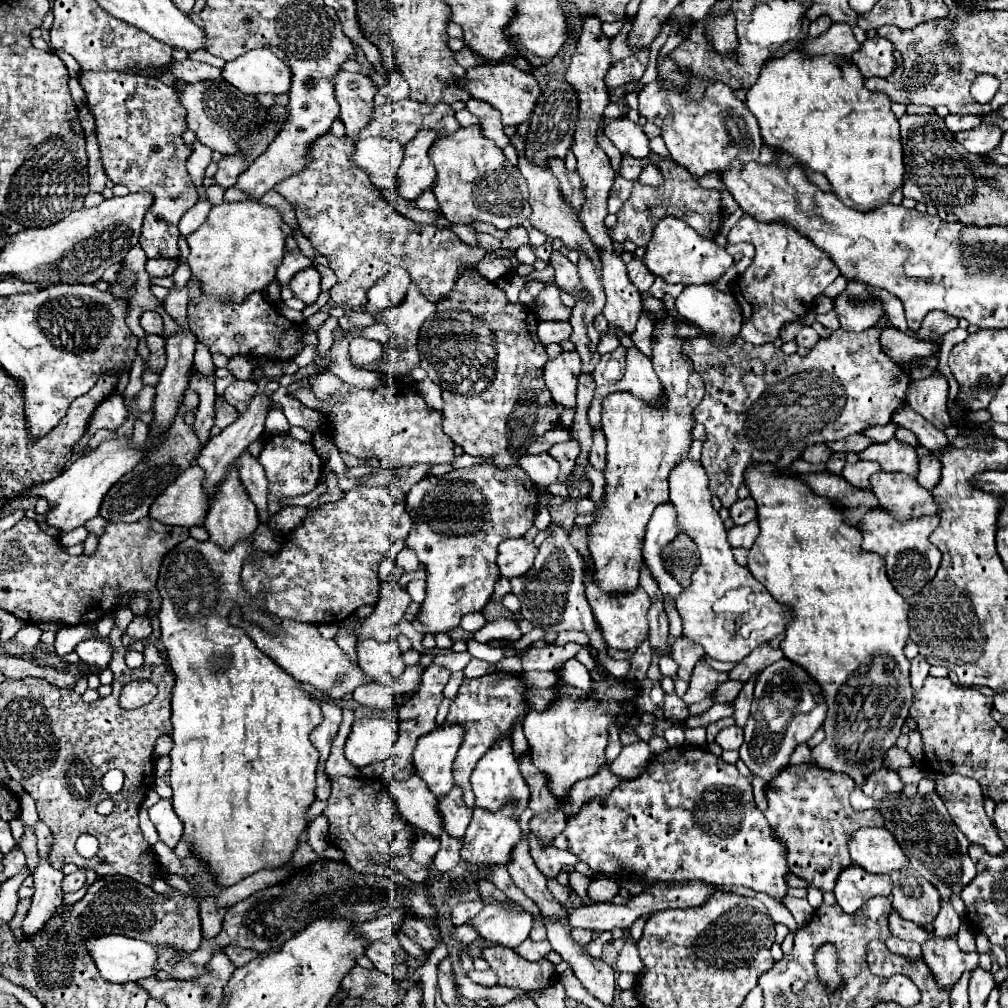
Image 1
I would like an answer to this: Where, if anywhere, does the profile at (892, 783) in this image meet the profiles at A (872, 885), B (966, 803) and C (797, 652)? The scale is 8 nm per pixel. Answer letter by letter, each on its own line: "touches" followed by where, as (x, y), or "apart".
A: apart
B: apart
C: touches (870, 775)

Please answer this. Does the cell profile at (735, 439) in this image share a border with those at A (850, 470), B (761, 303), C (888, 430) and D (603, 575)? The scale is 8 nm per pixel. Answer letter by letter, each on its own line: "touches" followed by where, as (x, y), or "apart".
A: apart
B: touches (752, 343)
C: touches (875, 426)
D: touches (696, 372)

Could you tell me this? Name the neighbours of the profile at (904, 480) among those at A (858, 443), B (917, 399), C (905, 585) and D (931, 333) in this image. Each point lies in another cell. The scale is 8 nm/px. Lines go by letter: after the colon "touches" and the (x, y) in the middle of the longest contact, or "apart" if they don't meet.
A: apart
B: apart
C: touches (906, 519)
D: apart

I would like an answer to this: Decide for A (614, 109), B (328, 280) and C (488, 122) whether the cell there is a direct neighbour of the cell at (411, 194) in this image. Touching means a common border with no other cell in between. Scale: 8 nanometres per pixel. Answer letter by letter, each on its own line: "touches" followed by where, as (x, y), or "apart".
A: apart
B: apart
C: apart

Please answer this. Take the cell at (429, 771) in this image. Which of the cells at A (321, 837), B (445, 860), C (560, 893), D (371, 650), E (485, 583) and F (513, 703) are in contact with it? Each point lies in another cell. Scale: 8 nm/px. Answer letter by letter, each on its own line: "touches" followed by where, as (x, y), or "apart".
A: apart
B: apart
C: apart
D: apart
E: apart
F: touches (458, 749)

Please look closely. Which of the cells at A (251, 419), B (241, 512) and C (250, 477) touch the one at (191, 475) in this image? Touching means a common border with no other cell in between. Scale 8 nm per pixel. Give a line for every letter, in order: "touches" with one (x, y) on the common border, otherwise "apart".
A: touches (203, 480)
B: touches (206, 513)
C: apart

